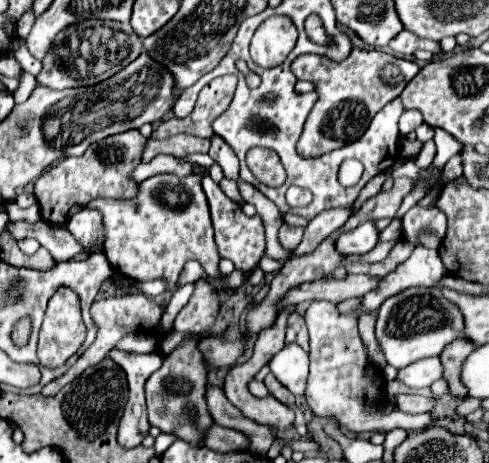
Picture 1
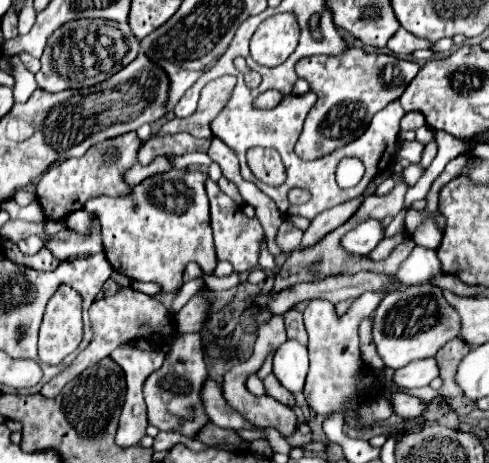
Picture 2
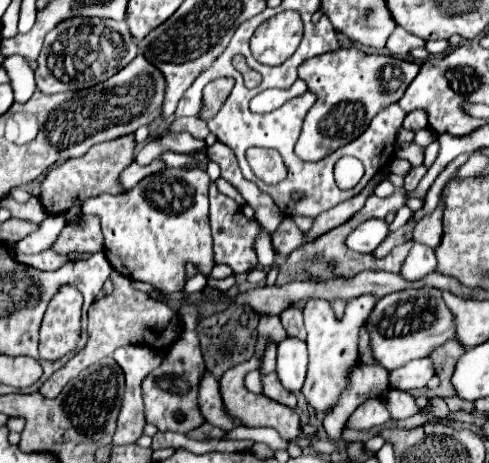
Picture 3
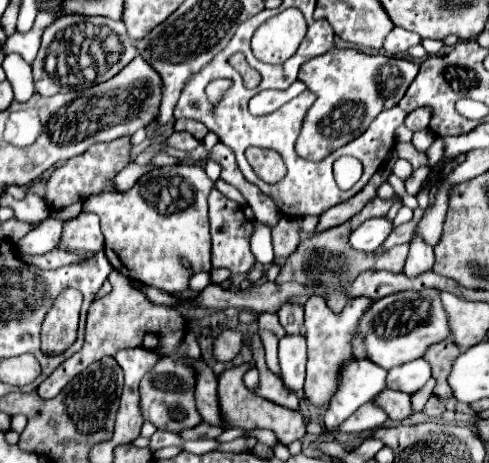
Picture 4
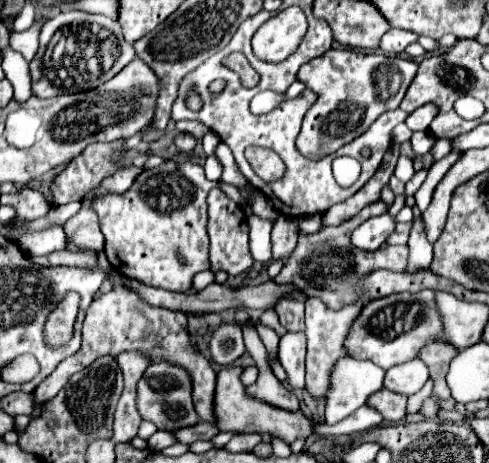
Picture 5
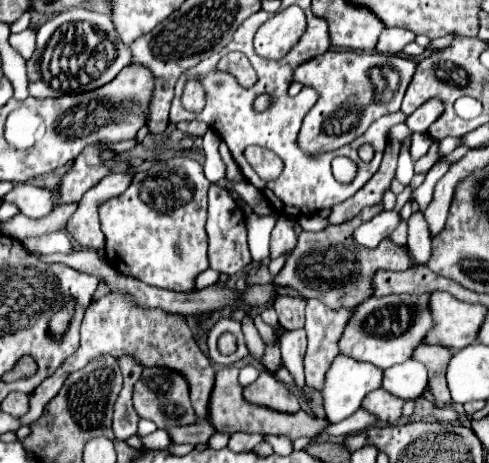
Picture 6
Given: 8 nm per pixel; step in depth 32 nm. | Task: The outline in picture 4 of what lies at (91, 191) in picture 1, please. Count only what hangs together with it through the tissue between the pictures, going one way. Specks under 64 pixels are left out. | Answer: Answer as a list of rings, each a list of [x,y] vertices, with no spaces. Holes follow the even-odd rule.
[[[120,138],[106,144],[92,144],[80,158],[76,156],[68,160],[64,166],[56,168],[46,184],[44,198],[48,206],[52,210],[58,210],[72,202],[84,202],[92,194],[100,194],[100,188],[104,188],[104,184],[108,184],[108,180],[112,180],[112,176],[116,176],[116,172],[120,172],[120,168],[124,168],[130,162],[130,150],[130,138]]]

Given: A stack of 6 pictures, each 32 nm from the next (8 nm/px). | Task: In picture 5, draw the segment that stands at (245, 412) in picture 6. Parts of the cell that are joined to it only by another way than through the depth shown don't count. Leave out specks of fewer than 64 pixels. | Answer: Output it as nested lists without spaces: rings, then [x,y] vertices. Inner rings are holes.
[[[226,366],[218,372],[216,378],[216,390],[214,390],[214,424],[220,432],[258,432],[258,434],[272,434],[288,444],[292,444],[296,438],[308,438],[314,430],[314,422],[302,412],[284,412],[280,408],[272,408],[270,404],[252,400],[244,392],[244,384],[240,384],[240,372],[242,367]]]

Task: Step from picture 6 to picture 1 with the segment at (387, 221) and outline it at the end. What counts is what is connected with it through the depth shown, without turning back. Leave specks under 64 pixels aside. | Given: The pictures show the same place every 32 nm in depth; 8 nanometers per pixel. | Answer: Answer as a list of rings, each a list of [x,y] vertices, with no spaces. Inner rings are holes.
[[[370,220],[370,222],[364,222],[364,224],[360,224],[358,228],[354,228],[350,232],[344,232],[338,238],[336,248],[342,254],[366,254],[378,244],[378,236],[380,236],[380,230]]]

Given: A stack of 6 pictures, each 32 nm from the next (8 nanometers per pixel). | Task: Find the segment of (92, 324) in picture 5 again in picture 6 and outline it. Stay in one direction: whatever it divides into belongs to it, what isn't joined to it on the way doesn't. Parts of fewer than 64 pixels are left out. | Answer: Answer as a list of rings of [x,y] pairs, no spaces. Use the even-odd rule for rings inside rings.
[[[106,294],[100,300],[94,300],[84,314],[82,320],[82,328],[80,328],[80,348],[78,352],[74,352],[62,366],[60,372],[56,372],[56,376],[44,380],[44,384],[40,384],[40,388],[36,388],[36,392],[30,396],[30,410],[28,414],[24,414],[20,421],[22,425],[30,425],[36,422],[46,404],[58,394],[58,390],[62,388],[64,380],[68,378],[68,374],[84,368],[88,362],[92,362],[98,354],[110,354],[114,358],[122,358],[128,356],[132,360],[136,360],[140,366],[144,368],[168,368],[174,372],[180,372],[190,388],[190,402],[192,408],[198,416],[198,420],[206,420],[208,418],[208,400],[210,400],[210,392],[212,392],[212,384],[214,384],[214,368],[210,364],[210,360],[200,352],[200,348],[196,346],[192,332],[186,324],[184,318],[180,316],[168,316],[166,312],[160,312],[158,308],[138,308],[138,304],[130,298],[130,296],[116,296],[116,294]]]

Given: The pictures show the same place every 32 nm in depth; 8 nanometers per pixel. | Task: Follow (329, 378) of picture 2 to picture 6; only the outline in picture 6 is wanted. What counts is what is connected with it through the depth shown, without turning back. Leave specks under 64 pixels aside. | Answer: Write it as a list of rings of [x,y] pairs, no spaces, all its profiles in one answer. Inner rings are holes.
[[[308,300],[306,324],[304,324],[308,332],[304,374],[306,374],[306,386],[310,390],[320,390],[328,364],[332,364],[332,360],[340,354],[336,344],[350,314],[352,310],[346,308],[332,310],[324,306],[320,300]]]

